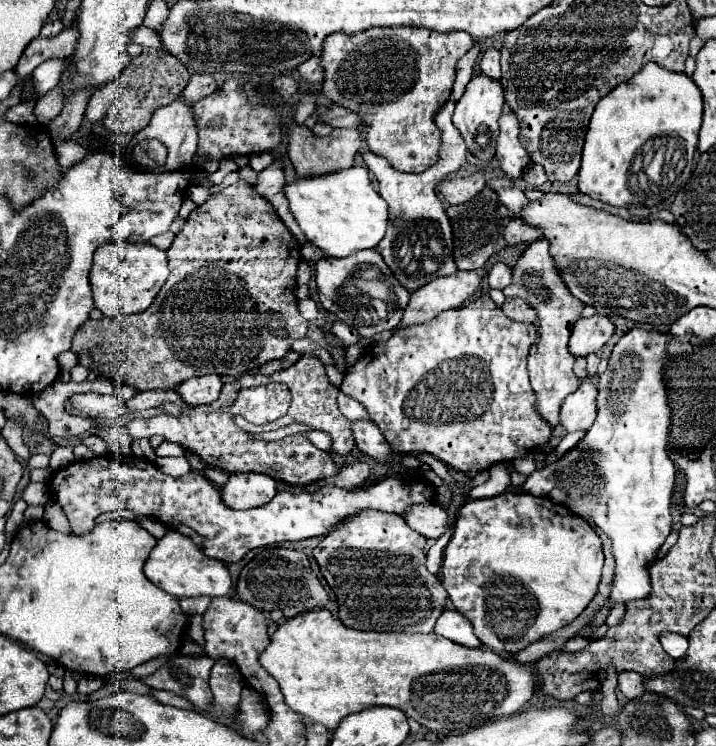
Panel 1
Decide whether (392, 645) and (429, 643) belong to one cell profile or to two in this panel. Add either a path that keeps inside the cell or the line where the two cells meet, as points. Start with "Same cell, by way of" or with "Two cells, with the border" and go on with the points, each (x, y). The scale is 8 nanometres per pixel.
Same cell, by way of (410, 647)

